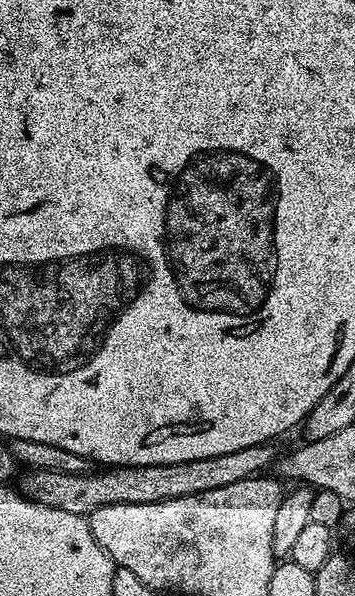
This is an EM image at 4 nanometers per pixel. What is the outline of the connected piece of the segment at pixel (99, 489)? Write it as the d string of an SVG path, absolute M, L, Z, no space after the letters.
M268 442L257 446L245 446L245 450L233 450L233 454L217 454L217 458L193 458L193 462L177 462L176 464L150 464L144 468L128 468L115 466L110 470L92 470L85 474L53 474L52 472L26 473L23 480L22 495L35 500L41 506L51 506L53 510L69 510L69 514L90 517L92 512L101 510L101 506L117 506L118 504L160 504L166 500L189 498L197 494L205 494L209 490L221 490L221 486L233 486L233 482L250 480L258 477L267 467L277 460L276 445Z

